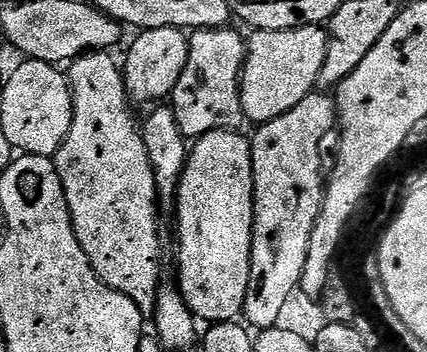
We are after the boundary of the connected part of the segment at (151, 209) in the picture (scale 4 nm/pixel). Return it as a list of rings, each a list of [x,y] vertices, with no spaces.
[[[86,54],[72,61],[67,72],[73,93],[73,125],[55,155],[57,173],[65,187],[73,229],[103,283],[131,298],[141,310],[154,309],[161,287],[161,220],[157,182],[147,152],[142,125],[133,117],[122,69],[109,54]]]

